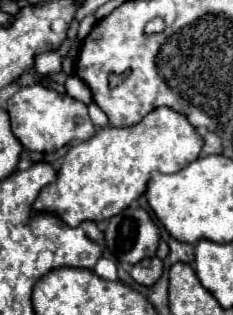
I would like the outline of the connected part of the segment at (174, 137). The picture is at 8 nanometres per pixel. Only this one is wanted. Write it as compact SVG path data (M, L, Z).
M170 107L150 111L132 127L108 125L96 131L88 141L78 141L70 147L56 181L40 191L34 211L56 211L56 215L70 227L78 227L86 219L96 223L110 219L146 191L154 171L176 173L178 169L184 169L198 159L202 147L204 139L196 127Z

